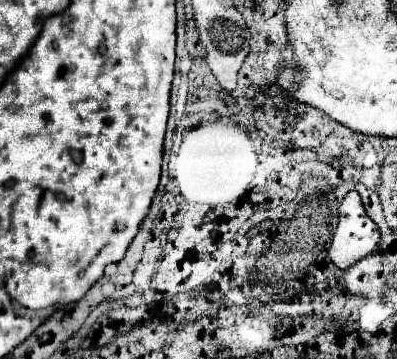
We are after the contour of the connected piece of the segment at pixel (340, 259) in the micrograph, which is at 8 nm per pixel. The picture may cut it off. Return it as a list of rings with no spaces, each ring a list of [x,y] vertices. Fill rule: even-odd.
[[[356,190],[348,192],[338,204],[338,224],[328,248],[330,262],[346,270],[360,258],[378,250],[378,240],[380,232],[368,218],[360,194]]]

